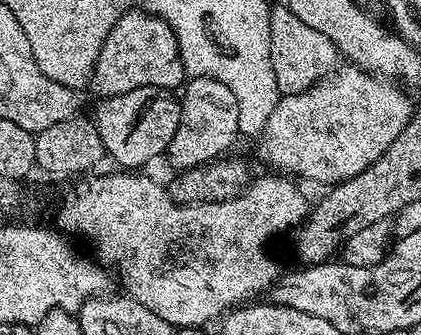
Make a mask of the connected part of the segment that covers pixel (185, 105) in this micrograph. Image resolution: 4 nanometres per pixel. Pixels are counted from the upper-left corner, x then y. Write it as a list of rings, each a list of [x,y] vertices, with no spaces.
[[[189,78],[186,83],[185,95],[180,95],[179,98],[181,104],[179,128],[167,151],[167,159],[169,158],[170,164],[177,172],[220,159],[228,151],[225,149],[239,138],[237,101],[235,96],[231,96],[231,88],[219,84],[219,80],[210,78]]]

